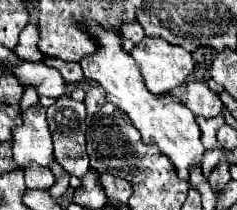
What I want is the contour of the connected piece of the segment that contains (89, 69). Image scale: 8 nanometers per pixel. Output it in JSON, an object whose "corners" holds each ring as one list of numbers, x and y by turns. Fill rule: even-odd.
{"corners":[[89,21,87,31,97,39,99,51,83,57,83,61,81,61,85,79,97,81,107,91,107,99,113,105,117,105,121,111,127,113,133,127,141,133,143,143,157,145,159,151,165,157,169,157,169,161,175,165,177,177,183,181,189,181,191,165,201,163,203,155,205,155,205,147,199,139,199,125,195,121,195,115,179,99,175,99,171,95,155,97,145,89,143,77,139,73,135,61,131,59,129,53,125,53,121,49,121,39,115,33,101,29,95,21]]}

